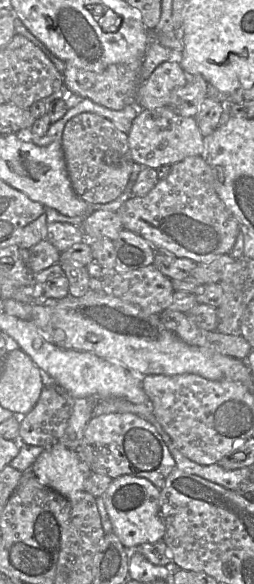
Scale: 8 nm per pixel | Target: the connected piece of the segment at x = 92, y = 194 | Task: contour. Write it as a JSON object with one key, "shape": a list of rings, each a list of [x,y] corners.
{"shape":[[[89,112],[72,117],[64,127],[61,145],[72,189],[79,198],[89,205],[106,204],[123,193],[135,162],[130,155],[127,134],[118,130],[110,120]]]}

